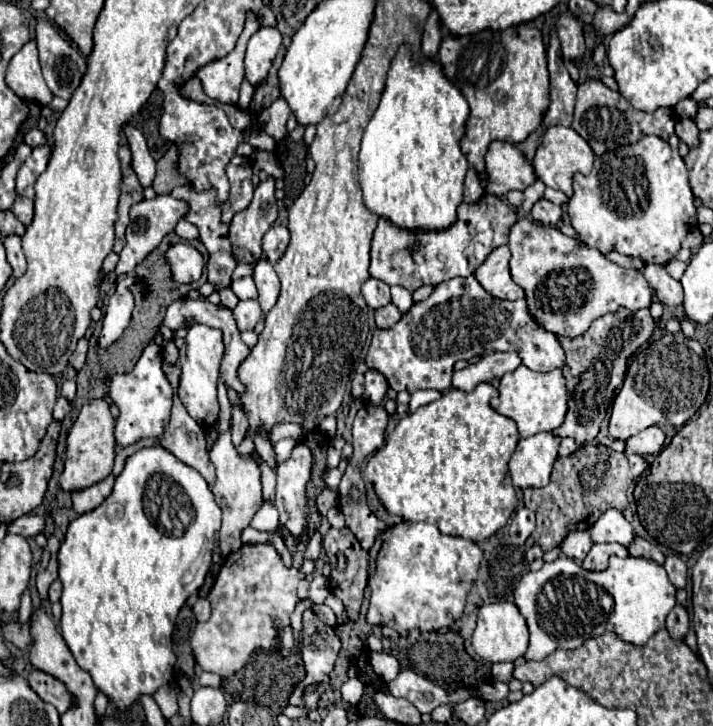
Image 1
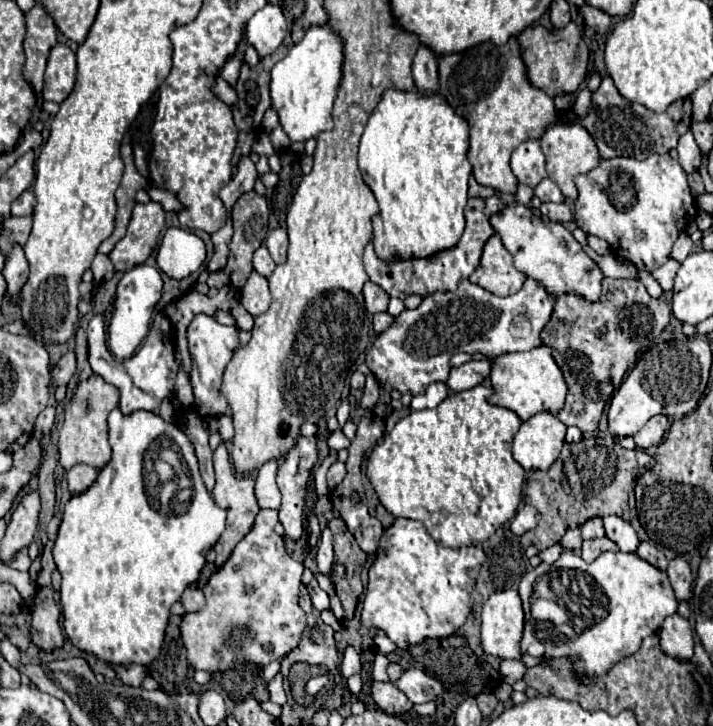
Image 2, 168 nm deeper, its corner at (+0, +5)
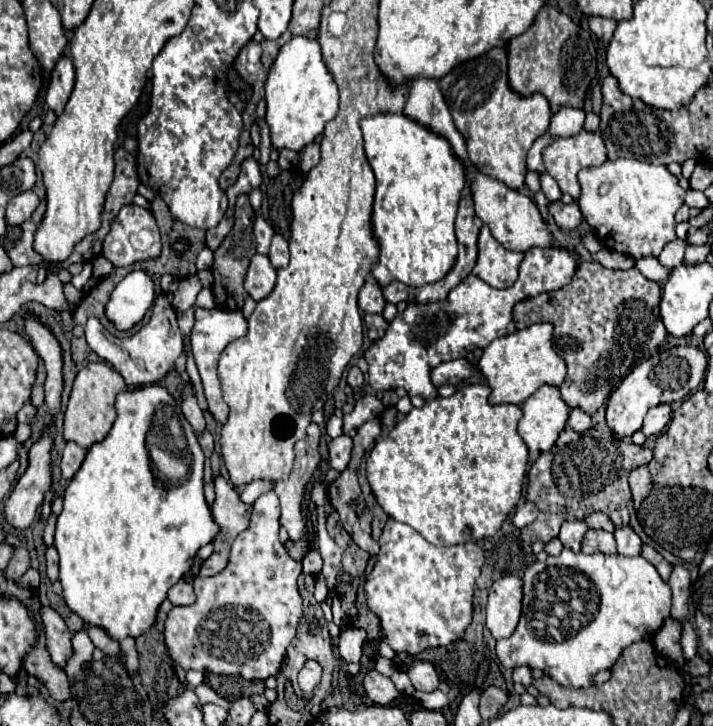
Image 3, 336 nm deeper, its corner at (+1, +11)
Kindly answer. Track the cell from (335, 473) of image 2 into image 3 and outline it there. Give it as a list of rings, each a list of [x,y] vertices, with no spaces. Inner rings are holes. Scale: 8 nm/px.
[[[348,434],[334,438],[330,444],[330,466],[342,472],[350,462],[350,452],[352,452],[352,438]]]

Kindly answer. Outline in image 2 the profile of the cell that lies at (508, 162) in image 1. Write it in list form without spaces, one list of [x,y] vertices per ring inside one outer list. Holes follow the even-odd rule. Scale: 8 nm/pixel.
[[[525,140],[511,154],[511,170],[515,178],[531,188],[535,188],[545,176],[545,156],[537,140]]]

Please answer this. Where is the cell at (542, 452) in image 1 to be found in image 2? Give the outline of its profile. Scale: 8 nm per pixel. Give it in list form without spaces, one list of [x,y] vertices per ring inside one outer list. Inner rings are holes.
[[[549,412],[523,422],[513,440],[513,458],[523,470],[547,470],[559,458],[567,426]]]

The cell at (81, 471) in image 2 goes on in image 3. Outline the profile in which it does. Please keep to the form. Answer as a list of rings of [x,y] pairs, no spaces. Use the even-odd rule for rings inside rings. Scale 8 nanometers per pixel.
[[[66,442],[66,448],[62,452],[62,462],[60,462],[60,470],[62,470],[62,478],[72,480],[72,476],[76,474],[76,470],[82,466],[82,460],[86,456],[86,450],[74,442]]]

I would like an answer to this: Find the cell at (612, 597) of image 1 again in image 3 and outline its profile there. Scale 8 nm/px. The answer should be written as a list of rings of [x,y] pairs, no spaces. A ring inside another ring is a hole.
[[[564,548],[560,556],[548,556],[546,562],[536,562],[530,568],[526,568],[522,580],[524,580],[524,602],[522,602],[524,606],[522,606],[520,622],[518,622],[518,626],[516,626],[516,630],[514,630],[514,634],[510,638],[504,638],[504,640],[498,640],[496,642],[496,656],[502,662],[502,666],[508,668],[508,670],[514,670],[518,666],[538,668],[538,670],[542,670],[546,676],[550,676],[554,682],[558,682],[564,688],[590,688],[596,672],[606,670],[606,668],[612,668],[614,662],[618,660],[618,656],[622,654],[622,650],[626,646],[630,646],[630,644],[634,644],[638,640],[650,640],[650,638],[654,638],[656,632],[658,632],[658,628],[662,628],[664,620],[670,616],[670,588],[668,588],[666,582],[662,582],[662,578],[656,572],[656,568],[648,560],[644,560],[642,556],[626,558],[626,556],[620,556],[620,554],[606,556],[606,554],[600,554],[600,552],[598,554],[582,554],[582,552],[580,554],[574,554],[572,550]],[[574,574],[586,576],[586,580],[588,580],[588,590],[586,592],[574,582]]]

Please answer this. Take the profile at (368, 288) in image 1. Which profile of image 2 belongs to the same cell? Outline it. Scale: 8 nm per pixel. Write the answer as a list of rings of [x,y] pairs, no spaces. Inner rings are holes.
[[[365,282],[363,286],[363,296],[365,296],[365,306],[367,306],[367,312],[375,314],[375,312],[385,312],[387,310],[387,304],[389,304],[389,294],[381,288],[381,286],[375,286],[375,282]]]

